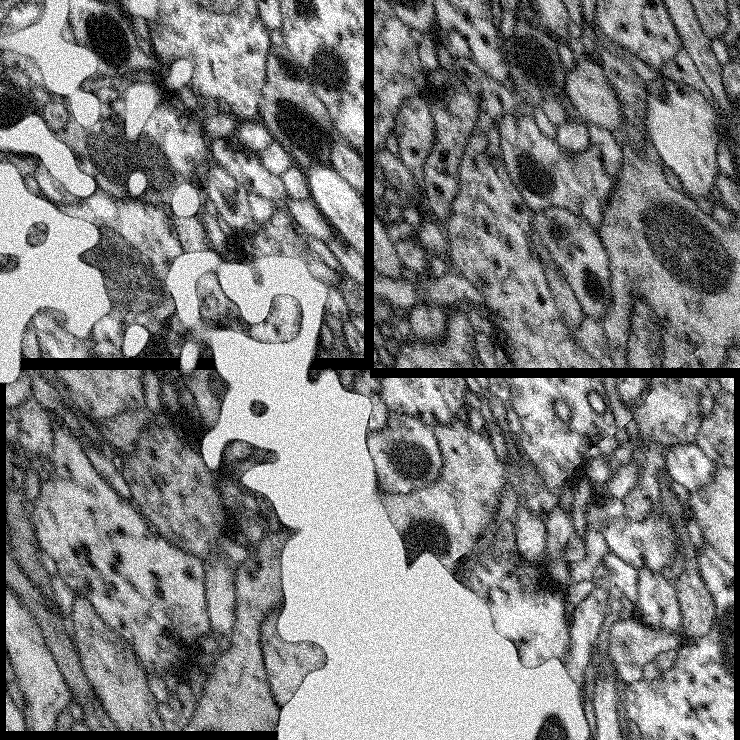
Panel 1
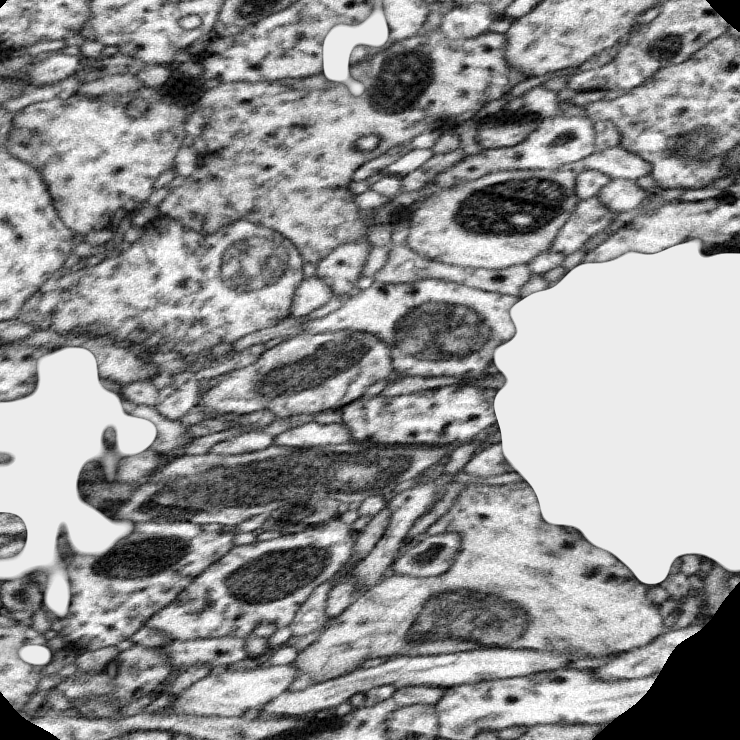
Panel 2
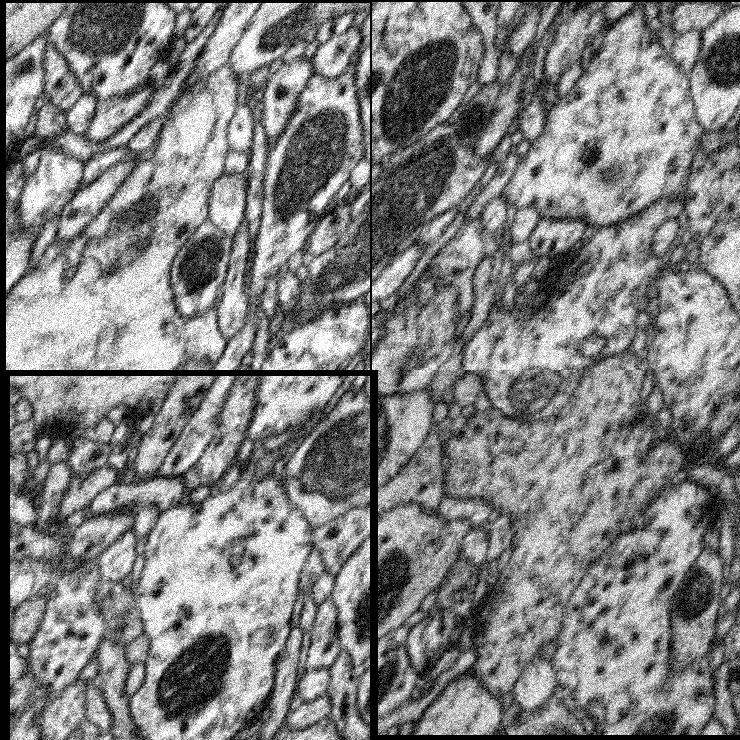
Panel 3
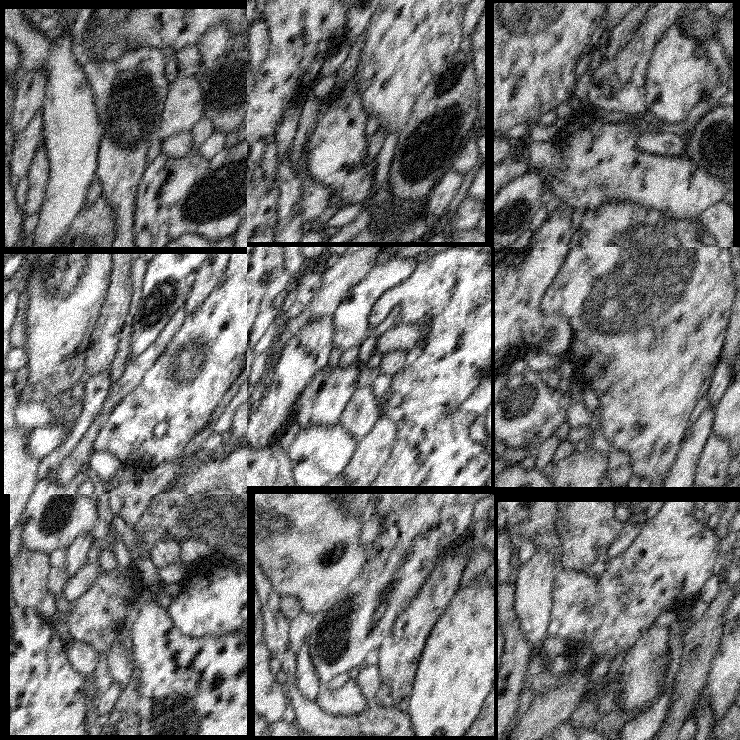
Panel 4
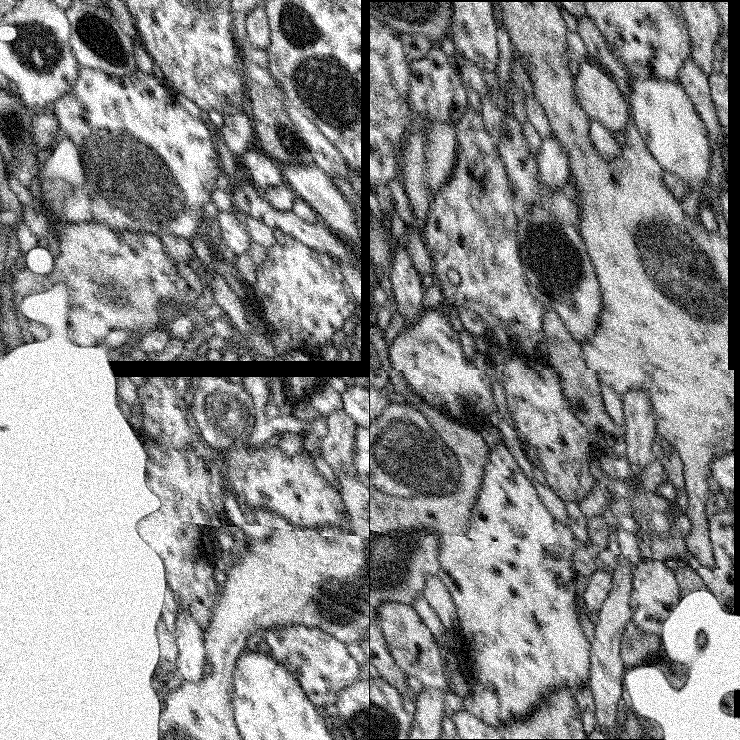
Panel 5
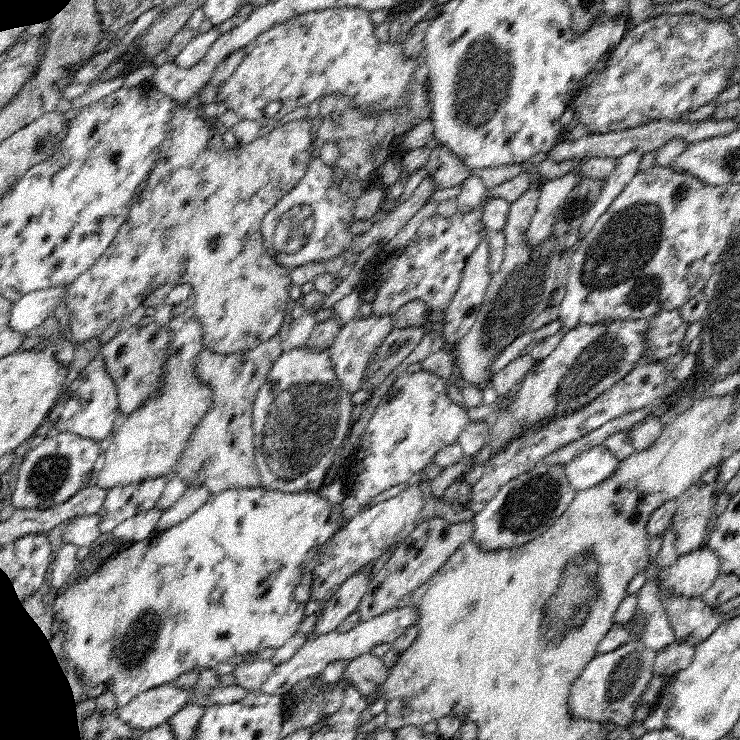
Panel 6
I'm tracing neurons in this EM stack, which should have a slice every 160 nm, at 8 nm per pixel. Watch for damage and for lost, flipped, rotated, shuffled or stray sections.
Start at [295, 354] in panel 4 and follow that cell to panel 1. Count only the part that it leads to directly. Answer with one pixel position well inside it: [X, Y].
[428, 323]

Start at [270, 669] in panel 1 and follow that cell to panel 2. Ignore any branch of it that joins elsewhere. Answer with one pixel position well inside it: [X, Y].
[572, 23]

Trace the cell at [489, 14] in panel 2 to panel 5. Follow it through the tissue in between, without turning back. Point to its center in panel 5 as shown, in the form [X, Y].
[189, 639]

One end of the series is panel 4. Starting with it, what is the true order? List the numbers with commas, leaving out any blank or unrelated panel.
4, 1, 5, 6, 3, 2

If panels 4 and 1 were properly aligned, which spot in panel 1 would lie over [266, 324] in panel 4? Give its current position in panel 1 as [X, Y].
[481, 327]

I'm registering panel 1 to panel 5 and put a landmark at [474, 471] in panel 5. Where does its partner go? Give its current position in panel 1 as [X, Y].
[467, 468]

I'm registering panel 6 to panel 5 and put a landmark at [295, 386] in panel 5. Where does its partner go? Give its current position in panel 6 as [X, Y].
[337, 286]

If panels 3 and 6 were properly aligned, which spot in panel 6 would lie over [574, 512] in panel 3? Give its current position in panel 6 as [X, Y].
[170, 227]

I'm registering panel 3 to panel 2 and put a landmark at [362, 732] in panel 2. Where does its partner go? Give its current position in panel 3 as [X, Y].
[130, 88]

